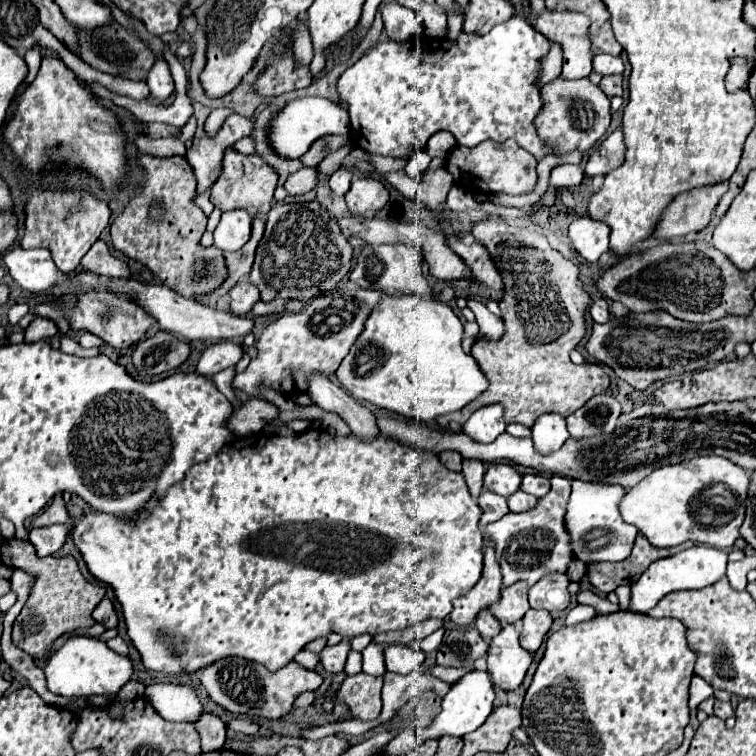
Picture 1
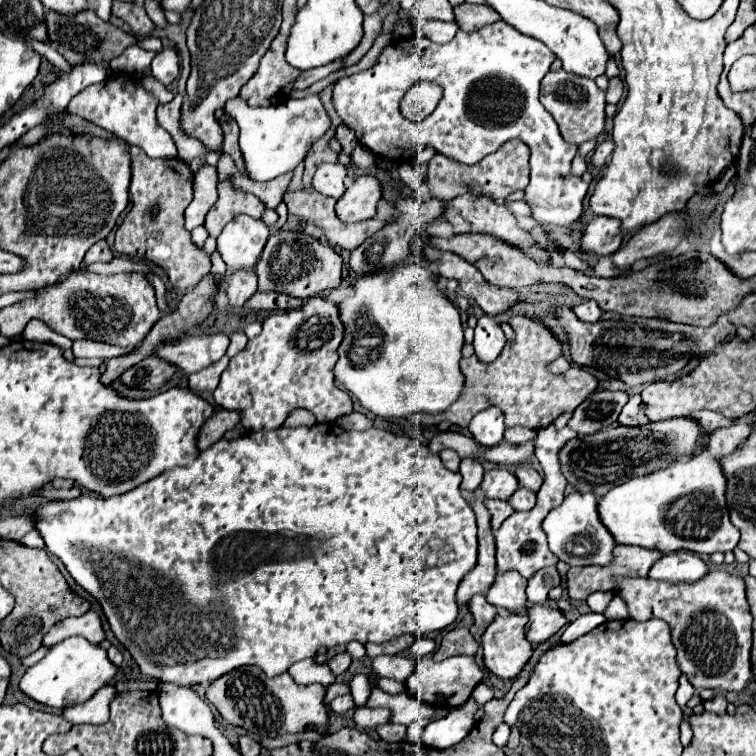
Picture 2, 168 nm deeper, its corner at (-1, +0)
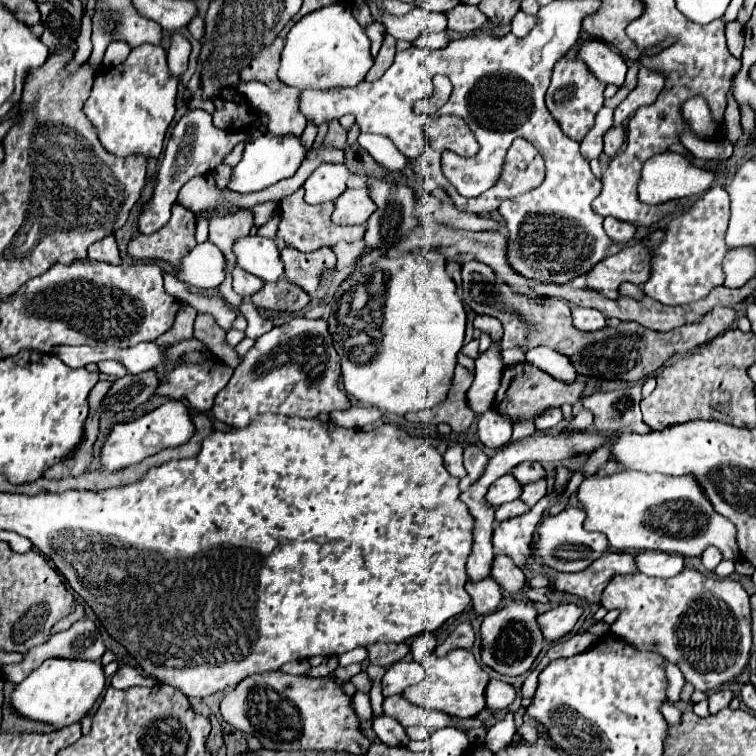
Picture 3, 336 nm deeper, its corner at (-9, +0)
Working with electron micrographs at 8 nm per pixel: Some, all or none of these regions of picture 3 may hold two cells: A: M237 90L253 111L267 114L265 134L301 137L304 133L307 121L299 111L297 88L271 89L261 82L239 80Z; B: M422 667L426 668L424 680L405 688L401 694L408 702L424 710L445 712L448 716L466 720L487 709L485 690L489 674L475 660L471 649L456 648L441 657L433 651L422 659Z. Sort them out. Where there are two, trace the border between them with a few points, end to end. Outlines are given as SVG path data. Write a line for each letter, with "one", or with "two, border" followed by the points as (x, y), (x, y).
A: one
B: one

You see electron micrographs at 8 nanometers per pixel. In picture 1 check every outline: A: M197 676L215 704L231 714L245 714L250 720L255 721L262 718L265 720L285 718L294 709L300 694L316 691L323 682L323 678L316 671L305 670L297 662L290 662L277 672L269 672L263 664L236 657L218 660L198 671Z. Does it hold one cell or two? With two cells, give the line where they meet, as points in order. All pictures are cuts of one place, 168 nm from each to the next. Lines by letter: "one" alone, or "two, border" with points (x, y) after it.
A: one

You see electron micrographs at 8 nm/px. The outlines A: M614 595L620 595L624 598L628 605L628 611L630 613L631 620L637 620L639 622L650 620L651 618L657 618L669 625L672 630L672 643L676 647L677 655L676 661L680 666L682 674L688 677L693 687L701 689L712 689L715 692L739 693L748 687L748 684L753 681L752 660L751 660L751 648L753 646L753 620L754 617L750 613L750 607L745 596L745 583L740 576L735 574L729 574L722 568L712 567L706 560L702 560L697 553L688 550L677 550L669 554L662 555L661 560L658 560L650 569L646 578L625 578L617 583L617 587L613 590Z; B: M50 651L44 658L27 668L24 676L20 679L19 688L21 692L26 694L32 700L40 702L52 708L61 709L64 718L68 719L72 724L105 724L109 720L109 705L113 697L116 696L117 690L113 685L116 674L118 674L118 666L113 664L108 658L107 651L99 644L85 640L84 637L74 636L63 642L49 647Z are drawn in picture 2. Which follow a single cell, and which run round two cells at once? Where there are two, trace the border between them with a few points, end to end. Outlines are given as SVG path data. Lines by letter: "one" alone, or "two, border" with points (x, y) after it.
A: two, border (712, 567), (707, 574), (693, 583), (680, 582), (671, 584), (647, 577)
B: two, border (112, 683), (103, 685), (83, 702), (65, 705), (61, 709)

